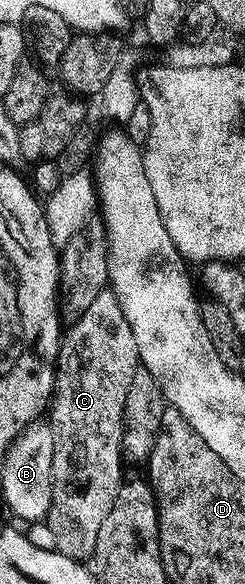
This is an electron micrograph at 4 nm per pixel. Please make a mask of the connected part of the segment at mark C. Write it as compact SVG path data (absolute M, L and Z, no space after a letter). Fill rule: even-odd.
M111 289L102 290L82 313L79 320L63 332L60 354L56 357L56 380L50 400L50 422L54 433L54 465L52 466L52 500L48 510L47 525L54 533L56 550L61 555L77 561L91 560L102 521L106 521L122 482L122 433L126 393L130 381L134 381L136 368L141 366L136 332L130 329L130 321L118 305L118 297Z

